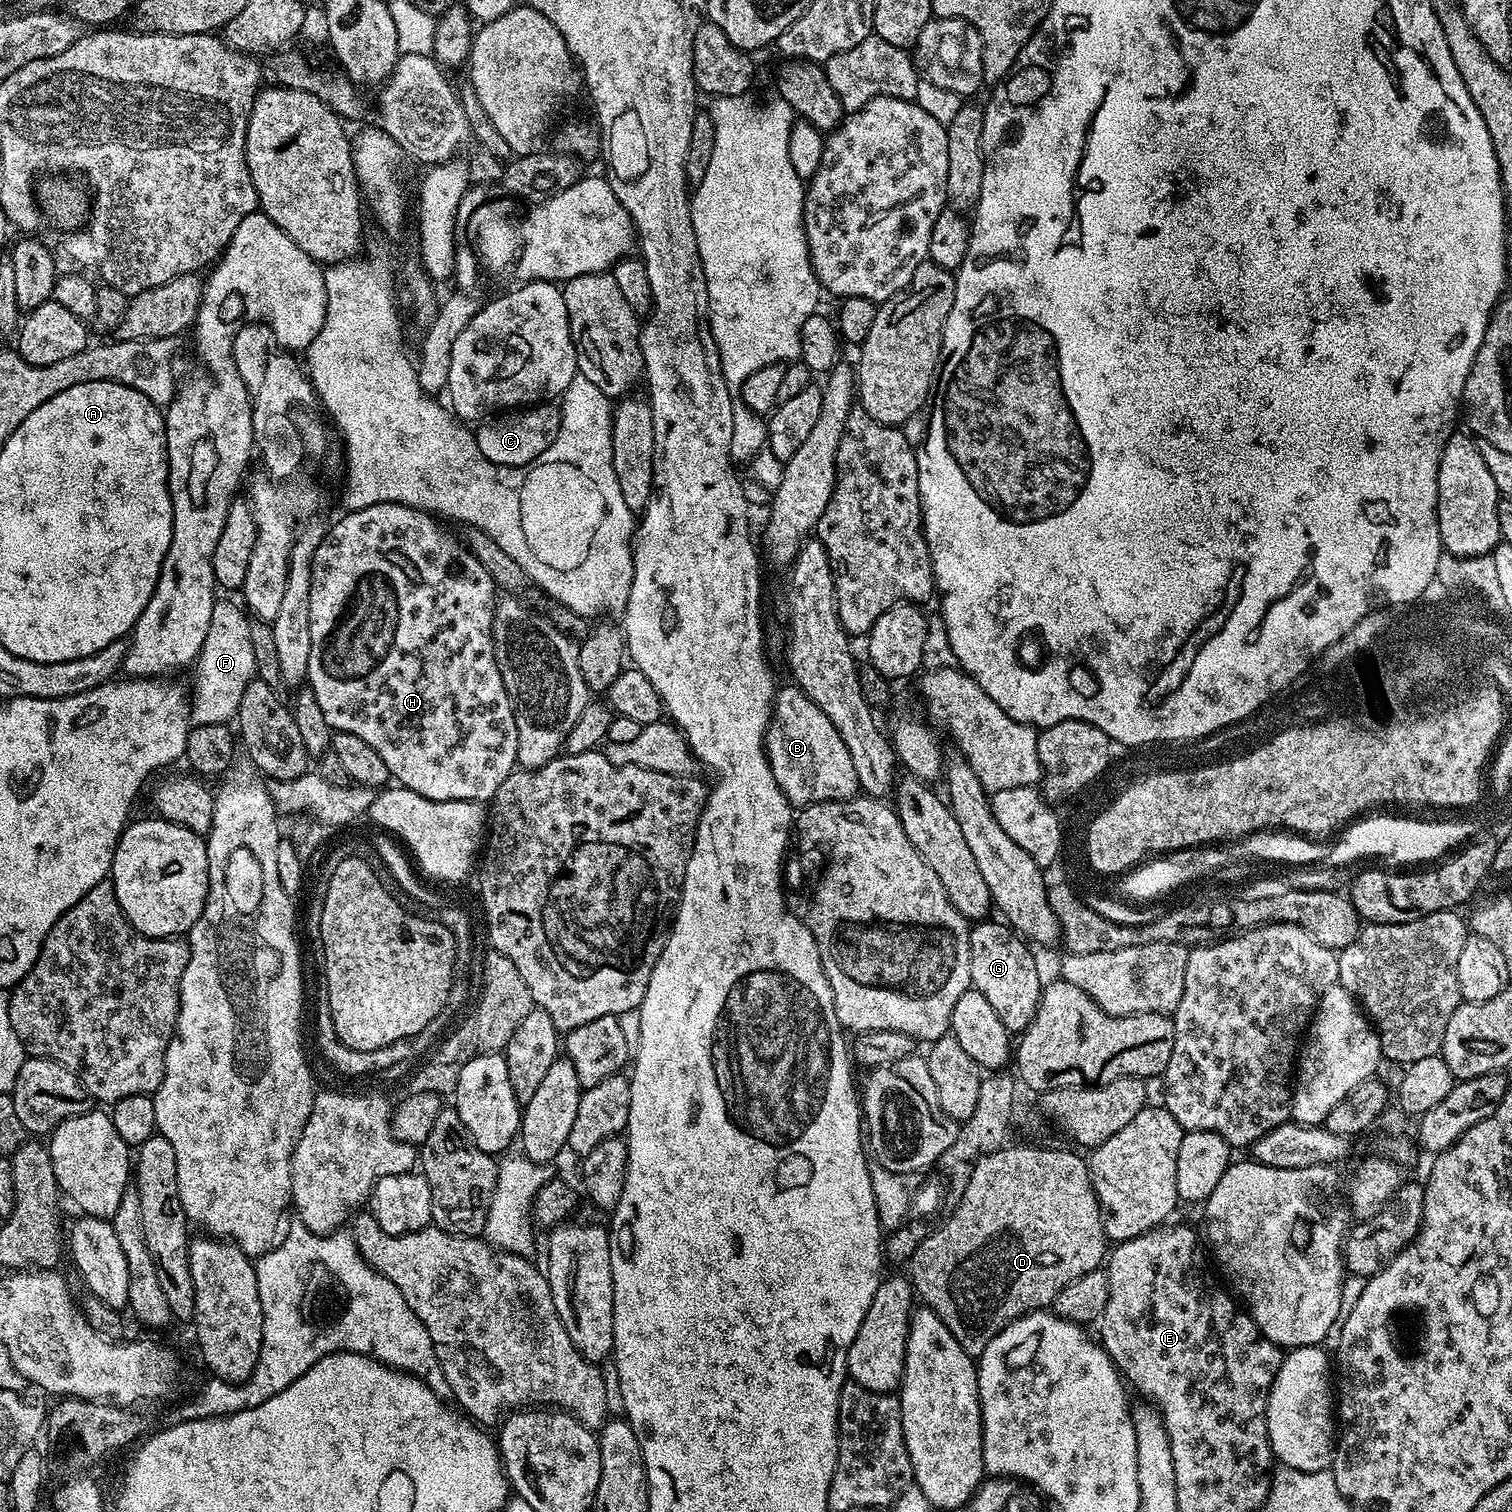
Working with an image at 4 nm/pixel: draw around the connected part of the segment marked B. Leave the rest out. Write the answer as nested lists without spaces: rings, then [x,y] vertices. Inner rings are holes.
[[[781,687],[772,705],[772,720],[764,736],[768,771],[774,774],[782,794],[793,806],[853,799],[860,783],[848,759],[844,739],[840,737],[834,722],[806,693],[801,692],[799,687],[791,687]]]

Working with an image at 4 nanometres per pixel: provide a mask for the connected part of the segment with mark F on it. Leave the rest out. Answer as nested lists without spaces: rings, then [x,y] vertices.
[[[224,598],[217,599],[211,614],[206,642],[203,643],[203,649],[194,666],[196,688],[192,690],[188,710],[188,720],[193,727],[233,721],[239,713],[239,704],[246,692],[246,686],[256,678],[254,650],[250,640],[251,621],[243,607],[237,604]]]

